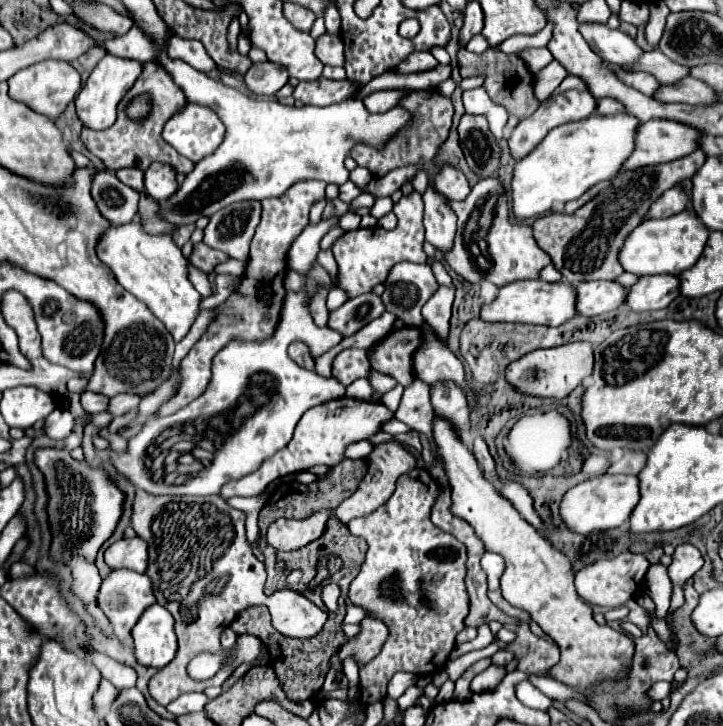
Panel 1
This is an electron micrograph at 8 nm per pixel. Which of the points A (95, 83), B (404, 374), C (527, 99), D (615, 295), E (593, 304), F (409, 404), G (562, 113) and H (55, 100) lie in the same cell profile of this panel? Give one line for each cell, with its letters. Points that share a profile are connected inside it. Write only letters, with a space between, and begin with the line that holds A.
A
B
C
D E
F
G
H

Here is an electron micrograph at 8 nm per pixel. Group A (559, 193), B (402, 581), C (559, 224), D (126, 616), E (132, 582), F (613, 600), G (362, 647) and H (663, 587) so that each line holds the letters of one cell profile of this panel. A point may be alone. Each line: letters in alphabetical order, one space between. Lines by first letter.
A
B
C
D E
F
G
H

